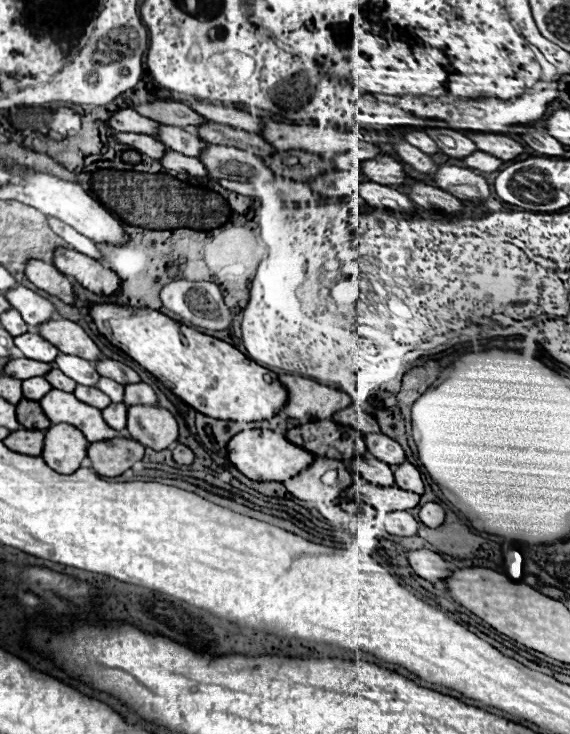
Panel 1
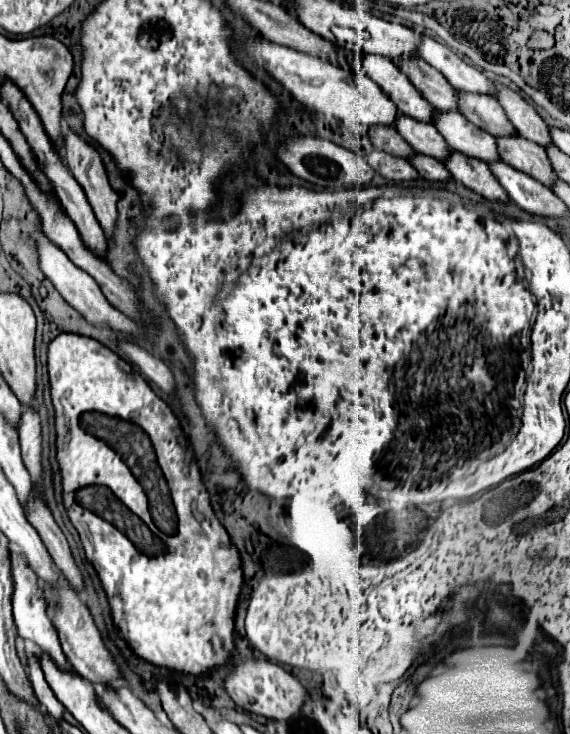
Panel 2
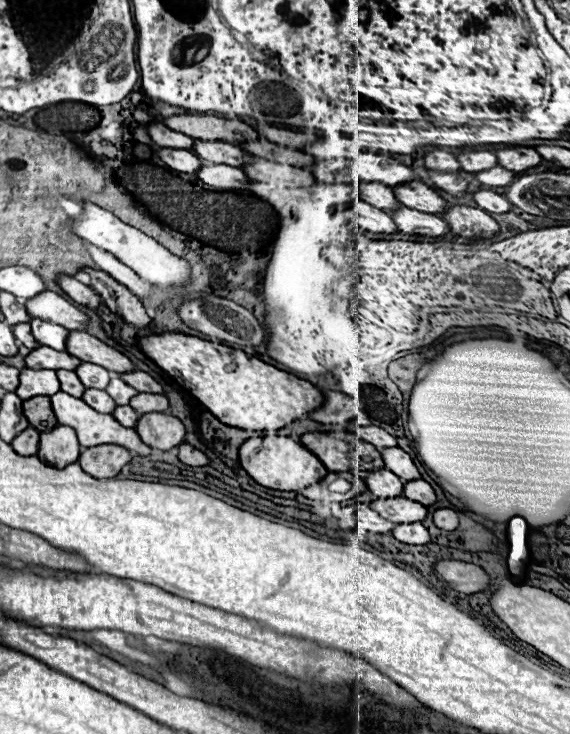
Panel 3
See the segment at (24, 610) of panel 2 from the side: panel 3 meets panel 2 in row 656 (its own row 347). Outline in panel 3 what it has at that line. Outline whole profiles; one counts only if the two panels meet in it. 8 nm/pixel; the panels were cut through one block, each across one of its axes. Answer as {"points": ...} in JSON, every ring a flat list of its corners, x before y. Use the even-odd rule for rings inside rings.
{"points":[[32,320,32,334,34,338,42,344,42,346,52,346,54,350,66,350,66,338,68,338,68,330,64,330,62,326,56,326,52,322,44,322,44,320]]}

